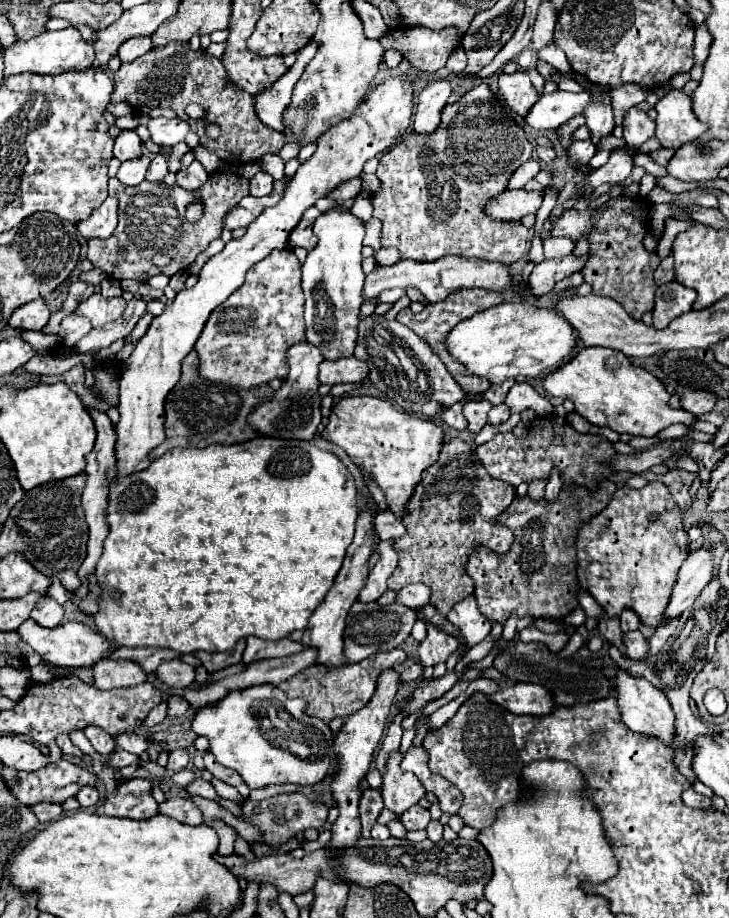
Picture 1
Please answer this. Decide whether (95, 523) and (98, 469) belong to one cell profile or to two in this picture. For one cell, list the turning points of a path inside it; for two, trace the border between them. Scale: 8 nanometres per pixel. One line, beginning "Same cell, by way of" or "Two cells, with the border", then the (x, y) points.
Same cell, by way of (96, 496)

